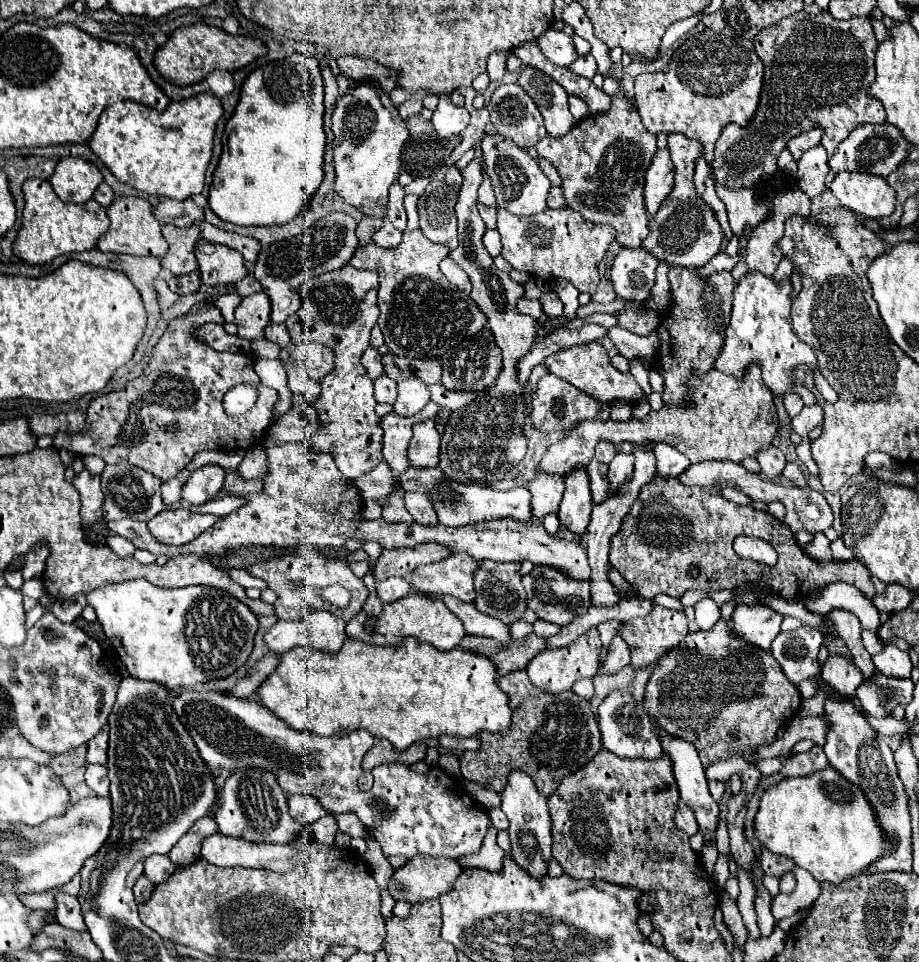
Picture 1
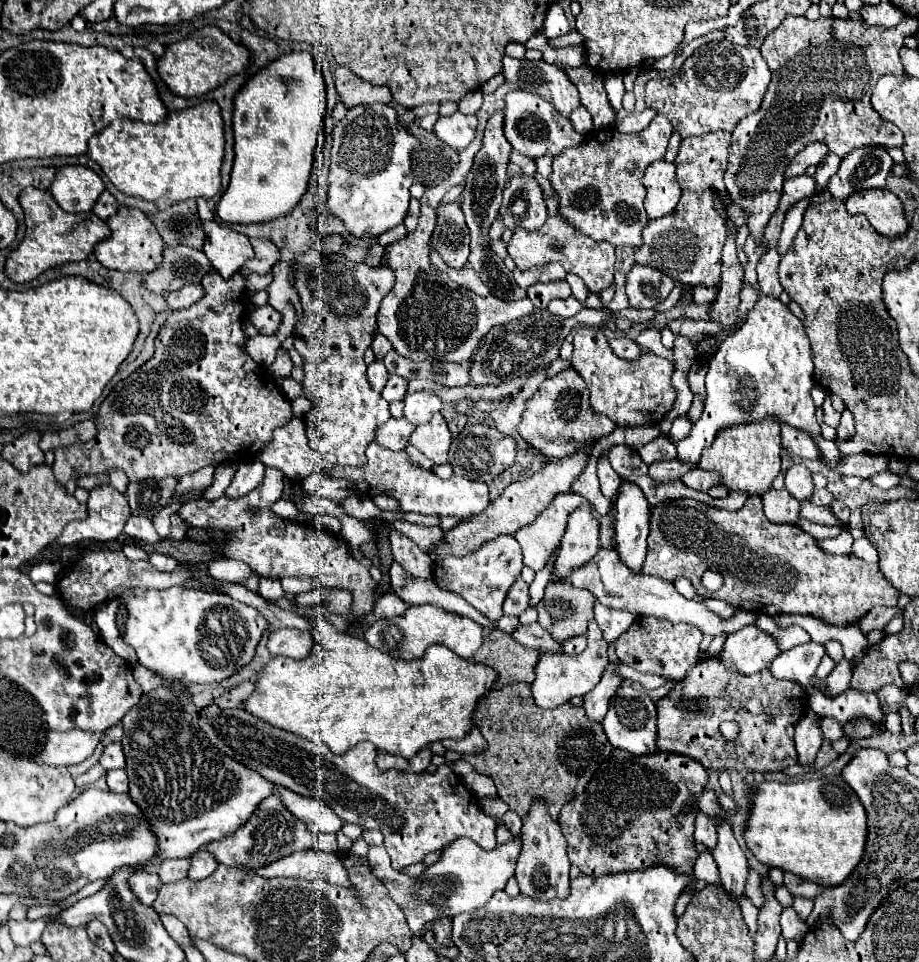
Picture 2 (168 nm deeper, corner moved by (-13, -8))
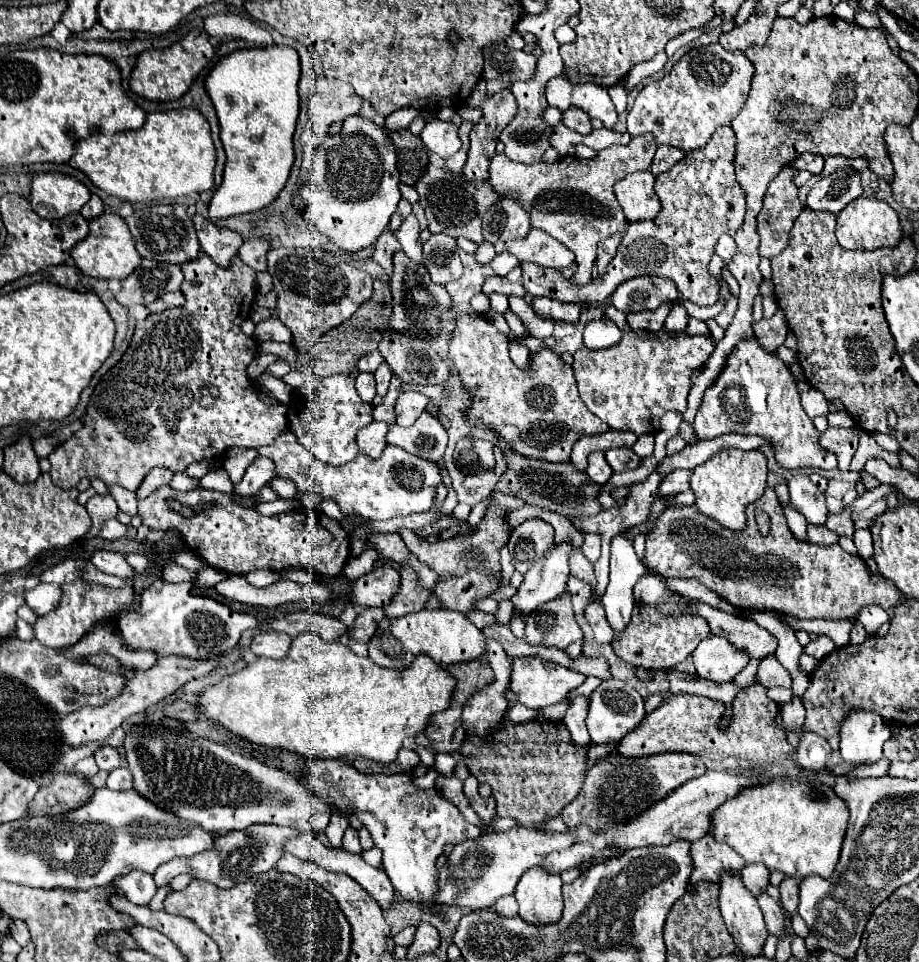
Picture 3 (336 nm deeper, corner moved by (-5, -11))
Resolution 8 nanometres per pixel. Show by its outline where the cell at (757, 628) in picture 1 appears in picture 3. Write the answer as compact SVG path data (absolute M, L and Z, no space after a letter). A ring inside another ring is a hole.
M709 637L693 651L693 665L697 675L715 683L729 683L745 669L749 659L741 655L725 637Z

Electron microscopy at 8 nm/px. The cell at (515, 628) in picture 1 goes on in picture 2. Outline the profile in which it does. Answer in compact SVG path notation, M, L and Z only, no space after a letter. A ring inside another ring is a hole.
M501 616L497 620L497 628L503 630L503 632L507 632L507 634L513 634L517 630L517 626L519 626L519 620L513 618L513 616Z

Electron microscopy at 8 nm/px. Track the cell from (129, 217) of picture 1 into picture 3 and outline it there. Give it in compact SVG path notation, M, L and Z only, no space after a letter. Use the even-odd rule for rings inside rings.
M103 213L89 221L89 235L71 249L71 257L83 275L95 279L125 279L125 275L131 275L141 261L133 247L133 237L129 235L125 221L113 213Z

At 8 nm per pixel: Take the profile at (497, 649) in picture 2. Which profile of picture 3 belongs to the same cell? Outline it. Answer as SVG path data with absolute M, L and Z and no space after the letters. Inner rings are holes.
M471 661L471 663L461 663L461 665L449 665L445 667L455 679L457 685L453 689L451 701L455 703L465 703L477 689L489 685L493 681L493 671L487 663L479 663L479 661Z

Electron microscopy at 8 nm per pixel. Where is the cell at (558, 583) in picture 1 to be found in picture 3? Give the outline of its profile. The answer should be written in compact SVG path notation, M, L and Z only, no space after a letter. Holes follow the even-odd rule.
M563 593L559 599L537 607L525 621L525 639L531 645L555 649L565 649L569 643L583 639L573 615L571 595Z

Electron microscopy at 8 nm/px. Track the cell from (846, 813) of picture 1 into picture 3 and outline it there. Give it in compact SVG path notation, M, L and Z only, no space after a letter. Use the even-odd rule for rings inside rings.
M781 777L767 785L751 787L751 791L741 791L737 799L725 801L711 813L709 833L719 843L731 845L747 863L763 863L769 871L783 871L789 877L803 879L811 873L833 873L847 819L849 811L831 787Z

